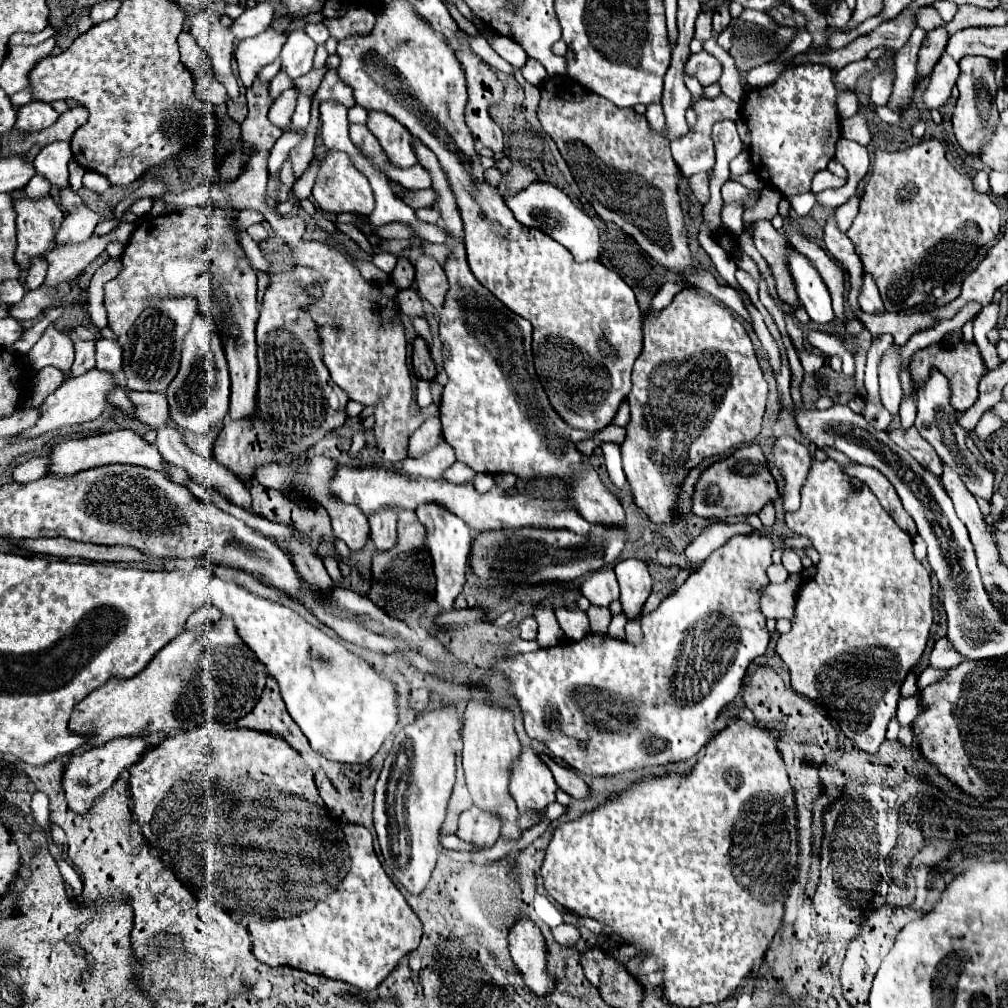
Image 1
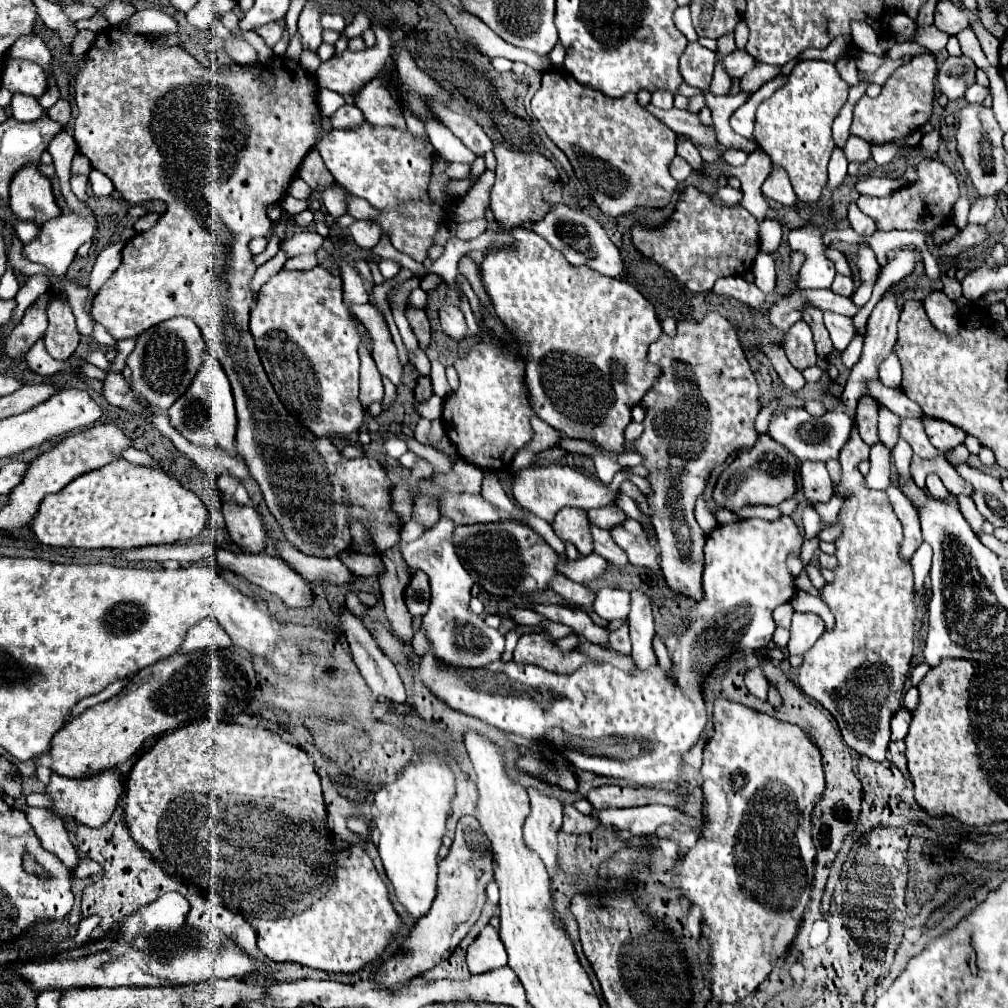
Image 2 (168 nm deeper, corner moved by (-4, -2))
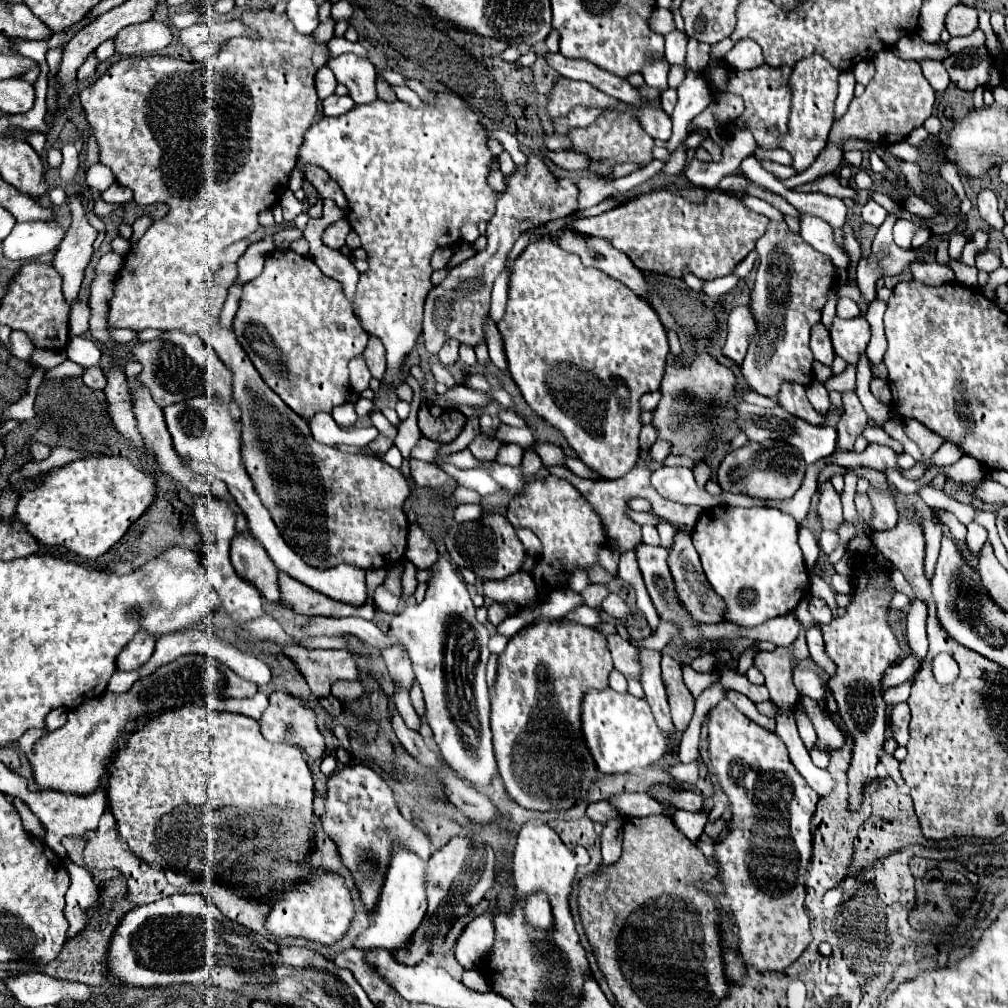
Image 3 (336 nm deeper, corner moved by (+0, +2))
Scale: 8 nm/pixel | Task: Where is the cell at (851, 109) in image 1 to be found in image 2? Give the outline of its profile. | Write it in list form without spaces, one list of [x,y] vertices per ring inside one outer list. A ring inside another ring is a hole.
[[[850,135],[850,137],[848,137],[848,143],[844,145],[844,153],[846,153],[848,161],[864,163],[864,161],[870,157],[870,143],[864,141],[862,137]]]

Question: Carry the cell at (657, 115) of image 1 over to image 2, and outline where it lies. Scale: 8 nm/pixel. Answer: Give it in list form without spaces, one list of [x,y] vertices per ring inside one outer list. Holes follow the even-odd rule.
[[[654,91],[652,105],[658,107],[658,109],[672,109],[674,107],[674,97],[668,91]]]

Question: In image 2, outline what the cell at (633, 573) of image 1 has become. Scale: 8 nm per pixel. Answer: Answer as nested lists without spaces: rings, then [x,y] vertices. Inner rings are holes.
[[[638,589],[630,591],[632,603],[630,603],[630,641],[632,641],[632,659],[638,667],[646,669],[650,665],[656,665],[656,657],[652,651],[652,637],[654,637],[654,617],[652,617],[652,605],[650,597]]]

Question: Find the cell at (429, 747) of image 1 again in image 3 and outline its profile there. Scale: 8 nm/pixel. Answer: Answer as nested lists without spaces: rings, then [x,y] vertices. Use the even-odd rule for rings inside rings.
[[[396,845],[392,849],[392,863],[386,873],[376,917],[372,919],[370,927],[356,937],[356,941],[354,941],[356,949],[384,947],[388,951],[396,951],[396,949],[406,947],[406,943],[410,943],[410,935],[418,929],[422,917],[426,915],[424,875],[426,875],[426,863],[420,857],[416,857],[412,851],[408,851],[400,845]]]

